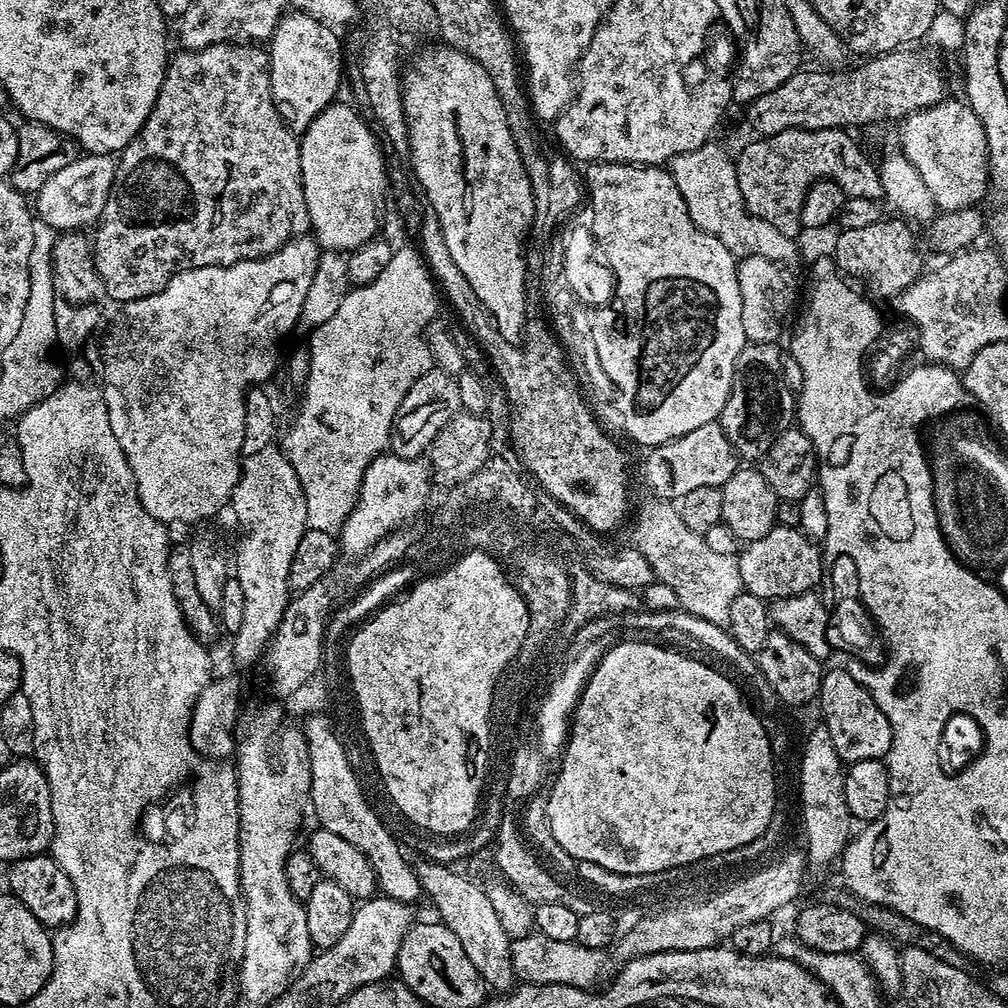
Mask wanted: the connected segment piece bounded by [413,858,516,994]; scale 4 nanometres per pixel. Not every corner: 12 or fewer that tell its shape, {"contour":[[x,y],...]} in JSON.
{"contour":[[449,865],[413,868],[485,985],[511,991],[512,938],[487,889]]}

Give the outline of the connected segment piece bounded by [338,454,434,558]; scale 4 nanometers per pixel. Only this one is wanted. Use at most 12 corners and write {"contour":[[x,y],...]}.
{"contour":[[423,459],[372,460],[339,551],[361,558],[434,488]]}

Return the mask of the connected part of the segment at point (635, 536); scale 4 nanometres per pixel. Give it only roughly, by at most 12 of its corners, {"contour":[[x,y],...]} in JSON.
{"contour":[[648,498],[630,540],[681,609],[727,629],[735,555]]}

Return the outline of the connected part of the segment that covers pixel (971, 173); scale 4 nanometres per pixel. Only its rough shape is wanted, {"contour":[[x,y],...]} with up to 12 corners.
{"contour":[[963,99],[904,117],[899,147],[937,209],[979,205],[986,130]]}

